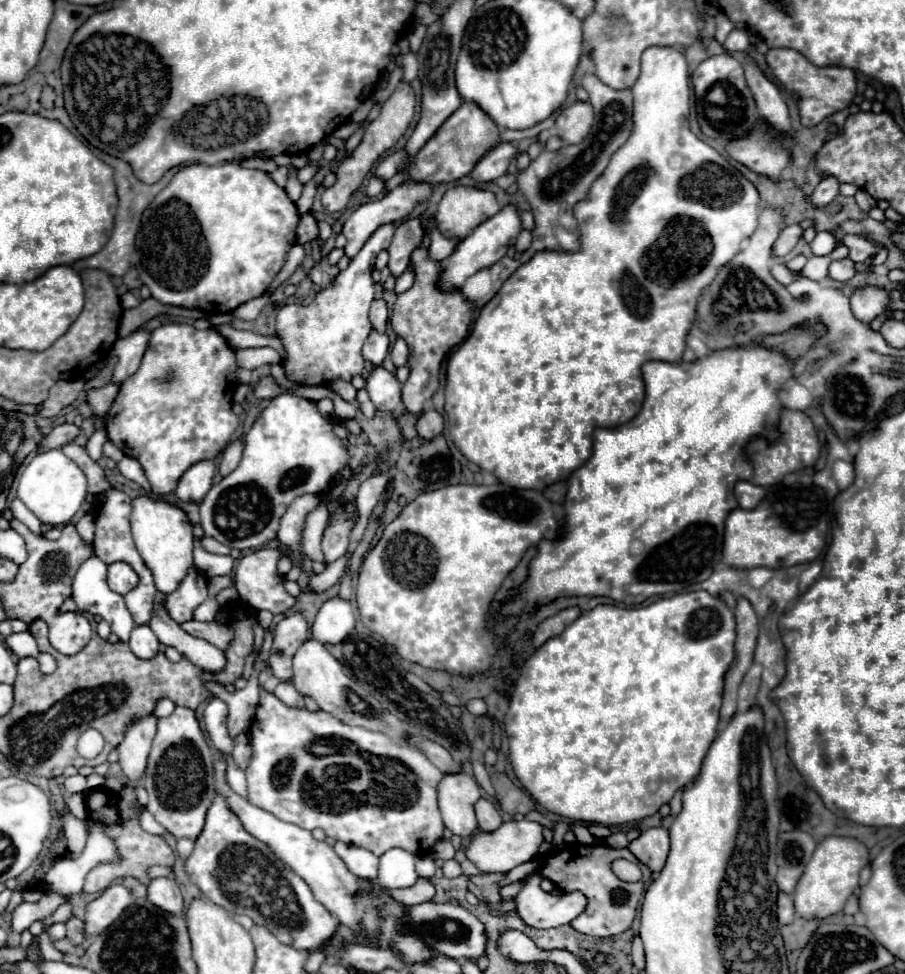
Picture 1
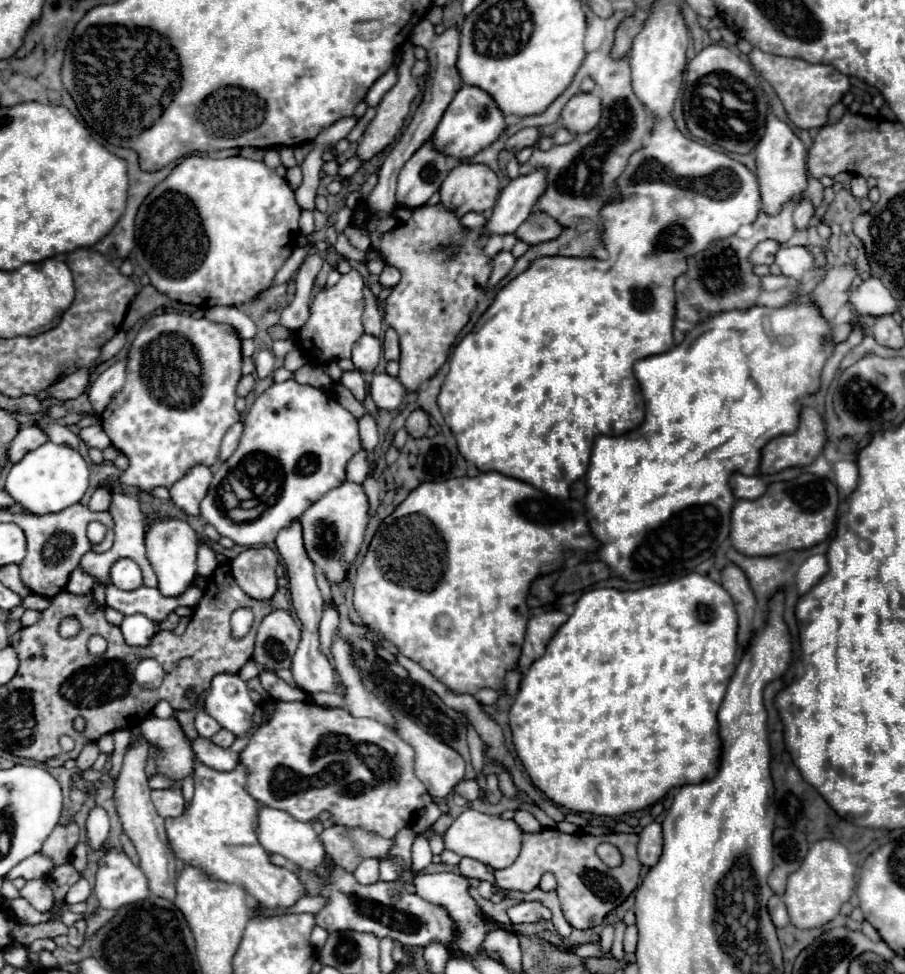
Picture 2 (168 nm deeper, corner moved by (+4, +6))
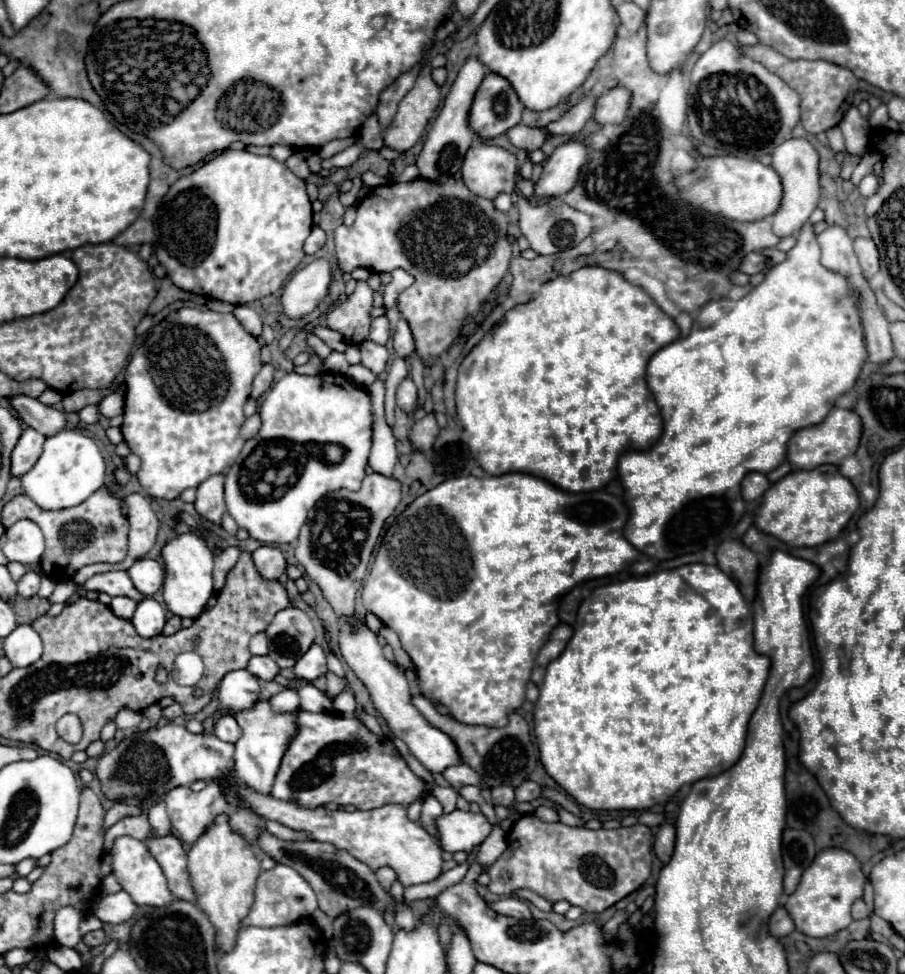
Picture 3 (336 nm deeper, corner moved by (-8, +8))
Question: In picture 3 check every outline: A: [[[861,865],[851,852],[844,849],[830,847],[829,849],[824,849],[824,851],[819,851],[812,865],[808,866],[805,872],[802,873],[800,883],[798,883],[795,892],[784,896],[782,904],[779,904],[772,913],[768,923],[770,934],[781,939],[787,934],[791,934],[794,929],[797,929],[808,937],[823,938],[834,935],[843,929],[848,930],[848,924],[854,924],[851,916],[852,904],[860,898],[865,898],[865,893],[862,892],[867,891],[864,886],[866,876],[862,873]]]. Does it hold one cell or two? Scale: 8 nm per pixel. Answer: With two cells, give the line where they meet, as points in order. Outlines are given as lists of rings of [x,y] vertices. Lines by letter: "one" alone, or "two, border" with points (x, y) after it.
A: two, border (782, 903), (789, 911), (795, 928)

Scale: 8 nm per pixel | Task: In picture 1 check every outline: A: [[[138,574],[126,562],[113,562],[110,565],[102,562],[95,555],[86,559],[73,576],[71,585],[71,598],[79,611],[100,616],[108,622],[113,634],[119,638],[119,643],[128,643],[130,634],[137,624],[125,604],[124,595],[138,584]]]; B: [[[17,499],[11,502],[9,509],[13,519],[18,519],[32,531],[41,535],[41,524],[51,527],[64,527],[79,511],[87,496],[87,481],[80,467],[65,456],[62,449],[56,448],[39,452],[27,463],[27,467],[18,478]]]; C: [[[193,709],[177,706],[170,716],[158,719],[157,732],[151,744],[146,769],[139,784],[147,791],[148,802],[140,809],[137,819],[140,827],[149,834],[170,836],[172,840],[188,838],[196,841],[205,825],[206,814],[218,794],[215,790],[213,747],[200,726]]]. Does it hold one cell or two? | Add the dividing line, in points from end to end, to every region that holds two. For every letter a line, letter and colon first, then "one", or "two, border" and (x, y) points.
A: two, border (107, 565), (107, 585), (113, 591), (123, 595)
B: two, border (17, 499), (30, 510), (41, 523)
C: two, border (146, 807), (156, 820), (167, 833)

